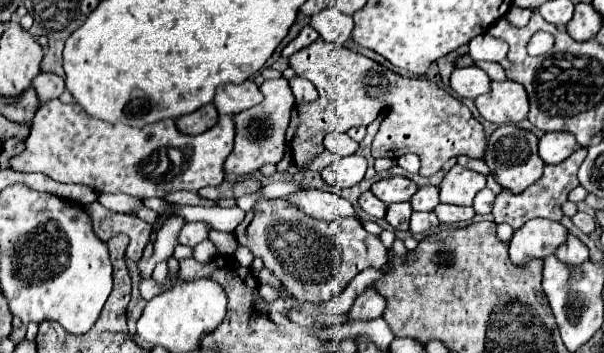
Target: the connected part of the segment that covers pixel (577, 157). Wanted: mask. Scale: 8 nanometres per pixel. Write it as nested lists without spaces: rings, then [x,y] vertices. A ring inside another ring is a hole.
[[[579,149],[569,159],[565,159],[563,165],[561,163],[559,165],[545,165],[543,177],[539,181],[535,181],[531,187],[527,187],[519,195],[513,195],[511,191],[503,189],[497,195],[497,201],[493,205],[495,223],[509,223],[513,229],[519,229],[523,223],[527,223],[533,217],[547,217],[547,219],[553,219],[553,221],[561,221],[561,217],[563,217],[561,205],[567,201],[569,191],[579,185],[579,181],[577,181],[577,169],[583,163],[585,155],[587,155],[587,151]]]

